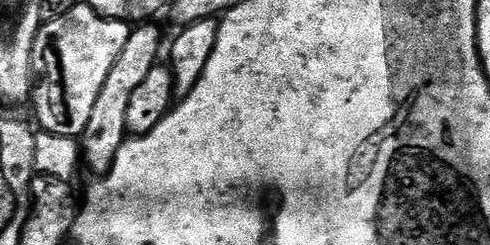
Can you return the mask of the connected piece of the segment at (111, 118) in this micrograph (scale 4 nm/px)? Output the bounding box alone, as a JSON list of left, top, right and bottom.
[81,21,165,173]

